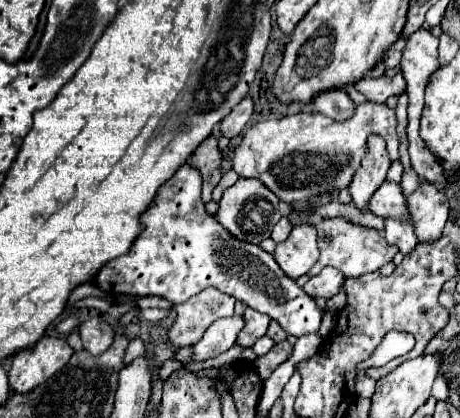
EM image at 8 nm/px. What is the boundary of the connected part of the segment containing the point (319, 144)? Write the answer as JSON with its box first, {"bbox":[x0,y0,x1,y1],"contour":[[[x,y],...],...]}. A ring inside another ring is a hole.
{"bbox":[233,105,397,203],"contour":[[[355,105],[353,117],[347,121],[331,121],[321,113],[287,115],[249,127],[243,141],[235,147],[233,169],[239,177],[261,179],[285,203],[313,201],[323,193],[337,193],[349,187],[363,155],[367,155],[369,135],[383,137],[391,161],[397,161],[395,111],[387,105]]]}

